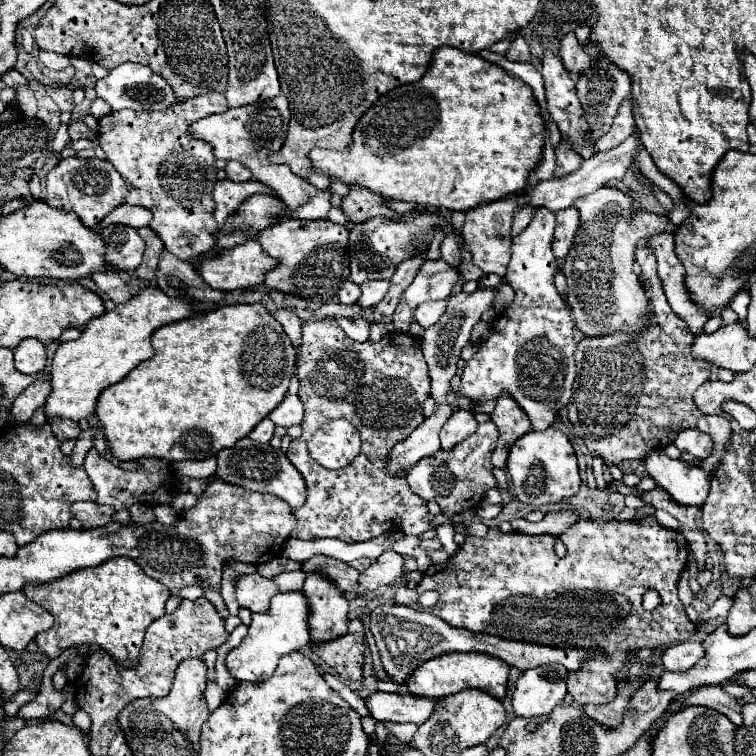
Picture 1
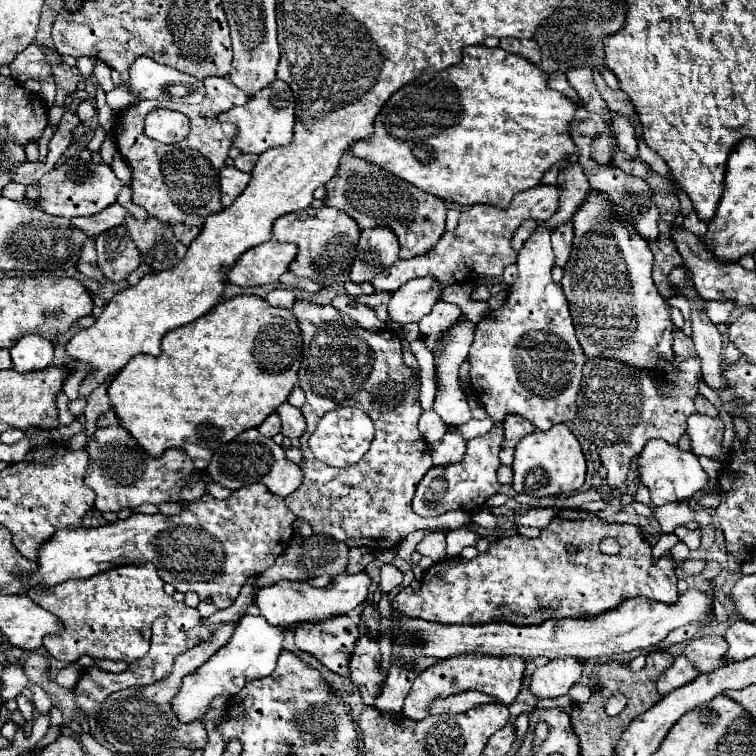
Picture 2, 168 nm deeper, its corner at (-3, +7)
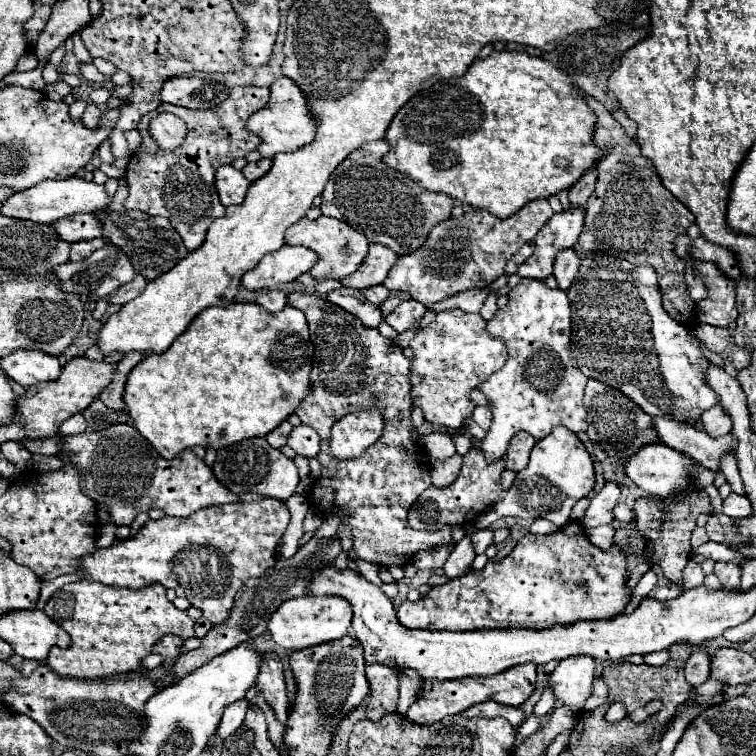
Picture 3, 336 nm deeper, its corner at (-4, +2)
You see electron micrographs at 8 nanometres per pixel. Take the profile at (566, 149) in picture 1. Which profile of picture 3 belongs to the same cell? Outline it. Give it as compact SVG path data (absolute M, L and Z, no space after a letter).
M569 207L561 213L555 213L537 233L535 253L527 259L527 263L517 267L517 275L547 279L553 273L555 255L561 249L573 247L577 243L583 231L583 217L585 217L585 209L581 207Z

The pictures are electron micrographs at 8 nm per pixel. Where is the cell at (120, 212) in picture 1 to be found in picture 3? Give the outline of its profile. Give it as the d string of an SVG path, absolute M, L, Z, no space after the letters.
M71 215L53 223L55 231L69 243L103 237L103 225L95 215Z

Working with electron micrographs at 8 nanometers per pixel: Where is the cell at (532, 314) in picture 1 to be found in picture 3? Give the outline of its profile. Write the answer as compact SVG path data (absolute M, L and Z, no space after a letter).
M521 279L509 293L507 307L487 321L487 333L503 339L509 353L507 365L479 385L493 413L493 423L481 441L481 449L489 461L507 453L515 431L527 431L535 439L543 439L557 425L573 433L587 429L587 411L583 407L587 377L575 367L571 353L571 309L563 289L549 289L541 279Z

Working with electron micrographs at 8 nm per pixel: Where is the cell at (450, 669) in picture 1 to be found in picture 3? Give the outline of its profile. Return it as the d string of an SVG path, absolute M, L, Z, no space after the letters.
M523 663L519 667L509 667L507 671L501 671L499 675L491 675L491 677L483 677L483 679L451 679L451 681L437 681L437 679L429 679L425 681L421 699L417 699L409 711L407 711L407 719L417 723L417 725L429 725L435 721L441 721L447 715L455 715L465 711L467 707L475 705L475 703L483 703L483 701L497 701L503 705L521 705L535 689L535 663Z

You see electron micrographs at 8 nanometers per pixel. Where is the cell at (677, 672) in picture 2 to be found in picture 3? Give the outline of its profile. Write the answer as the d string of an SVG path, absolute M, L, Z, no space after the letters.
M705 651L693 653L685 665L687 683L697 689L699 685L703 685L703 681L709 679L709 669L711 669L711 657Z

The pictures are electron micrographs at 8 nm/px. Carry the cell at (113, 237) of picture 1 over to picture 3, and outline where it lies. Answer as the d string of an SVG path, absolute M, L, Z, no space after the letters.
M107 243L105 247L101 247L89 259L83 259L79 263L75 263L75 261L63 263L63 265L55 267L53 273L63 283L63 291L67 291L67 293L79 293L79 295L97 295L97 297L105 297L105 295L117 291L121 285L129 283L135 277L135 269L133 269L131 261L113 243Z

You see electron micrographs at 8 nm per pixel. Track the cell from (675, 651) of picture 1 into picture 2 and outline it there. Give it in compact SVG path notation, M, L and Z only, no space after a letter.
M702 636L696 640L690 640L684 648L684 656L692 658L694 666L698 666L700 672L714 672L722 668L726 662L728 642L722 636Z

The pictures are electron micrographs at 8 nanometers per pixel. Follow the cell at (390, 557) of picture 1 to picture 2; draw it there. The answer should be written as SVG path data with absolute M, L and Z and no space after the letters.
M366 572L334 576L328 588L314 588L308 582L278 582L278 586L258 590L256 604L260 608L260 614L272 626L294 628L296 624L302 624L302 622L324 622L328 618L348 614L350 610L354 610L366 600L368 586L370 586L370 576Z

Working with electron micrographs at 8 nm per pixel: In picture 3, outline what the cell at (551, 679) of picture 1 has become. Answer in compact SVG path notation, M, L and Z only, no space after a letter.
M567 657L549 675L553 695L573 711L581 711L593 691L595 661L591 657Z

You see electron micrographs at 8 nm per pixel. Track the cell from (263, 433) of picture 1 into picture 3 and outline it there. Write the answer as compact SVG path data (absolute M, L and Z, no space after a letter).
M283 421L283 423L281 423L277 429L273 429L265 439L267 439L267 443L269 443L271 447L279 449L279 447L283 447L283 445L287 443L289 431L291 431L291 423L289 423L289 421Z

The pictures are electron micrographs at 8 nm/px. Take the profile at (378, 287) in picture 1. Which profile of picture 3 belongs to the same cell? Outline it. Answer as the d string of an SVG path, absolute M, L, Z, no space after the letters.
M535 199L507 219L499 219L485 209L467 211L461 219L445 219L429 233L423 247L397 259L383 285L389 291L409 293L425 307L467 289L487 287L497 277L505 275L507 261L523 243L535 239L537 231L551 219L551 215L553 209L549 201Z

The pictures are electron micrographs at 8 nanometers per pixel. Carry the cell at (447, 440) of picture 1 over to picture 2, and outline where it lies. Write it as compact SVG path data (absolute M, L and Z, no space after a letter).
M448 430L442 440L430 444L430 454L434 460L434 466L450 466L462 460L466 452L466 440L456 432Z

